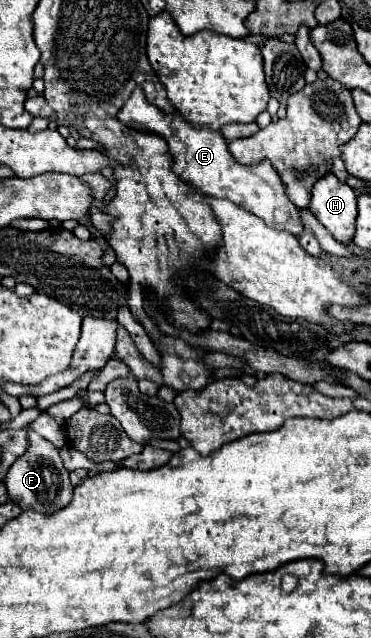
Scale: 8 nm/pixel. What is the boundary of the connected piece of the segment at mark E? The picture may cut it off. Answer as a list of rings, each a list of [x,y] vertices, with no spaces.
[[[140,86],[134,88],[134,92],[126,100],[126,104],[120,108],[118,120],[124,126],[134,128],[138,132],[150,132],[150,134],[162,136],[166,140],[168,148],[170,148],[172,158],[174,158],[172,170],[186,184],[194,186],[202,194],[214,196],[214,198],[226,198],[226,200],[230,200],[230,202],[234,202],[242,208],[250,210],[258,218],[264,218],[264,222],[270,228],[286,230],[294,236],[298,236],[298,232],[302,232],[304,226],[302,226],[298,208],[286,196],[286,186],[282,184],[278,172],[274,172],[274,168],[268,160],[262,160],[258,164],[240,164],[240,162],[236,162],[230,156],[226,138],[220,132],[212,130],[210,126],[196,128],[194,124],[188,124],[180,114],[162,112],[160,108],[156,108],[154,104],[150,104],[146,100],[144,90]]]

